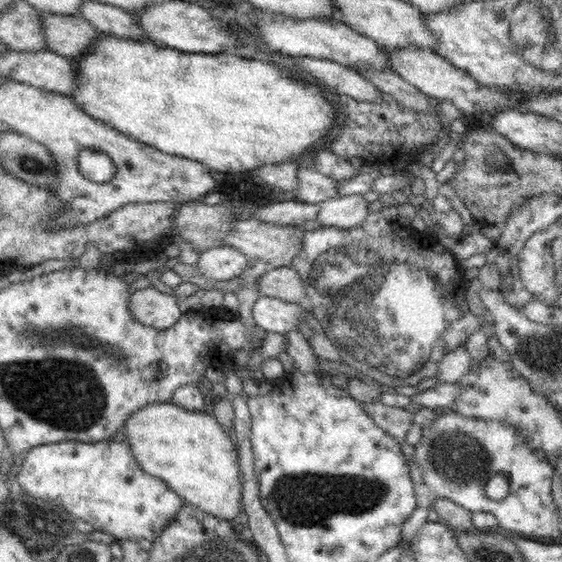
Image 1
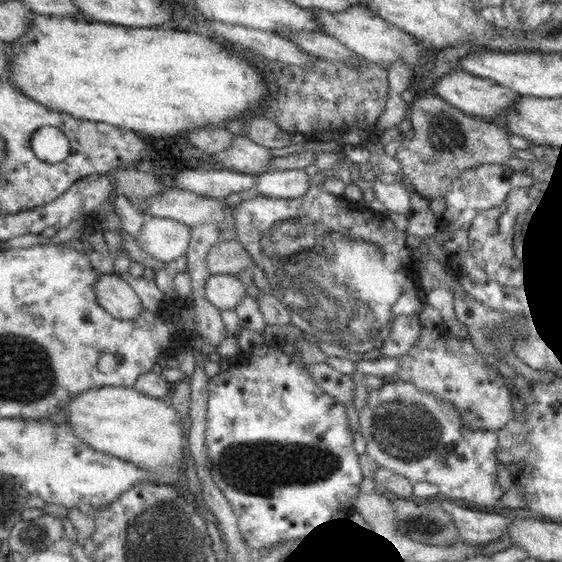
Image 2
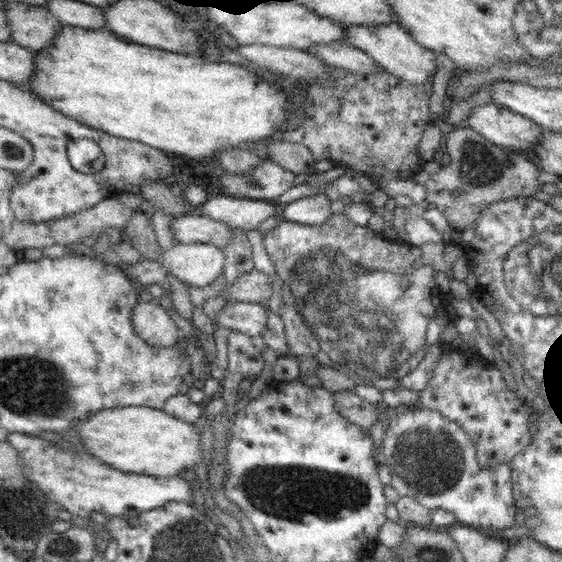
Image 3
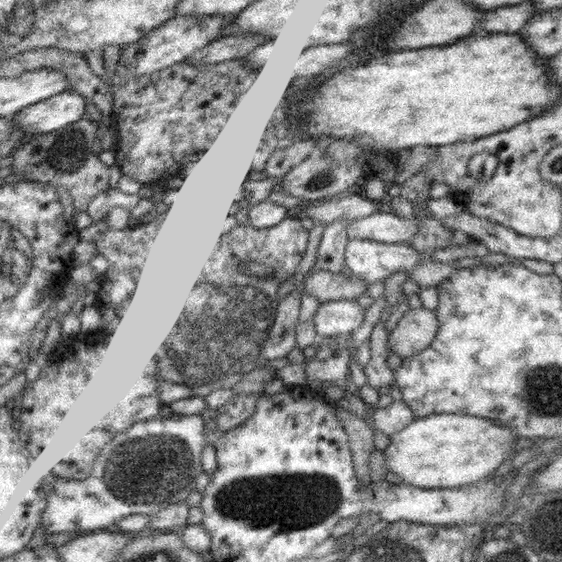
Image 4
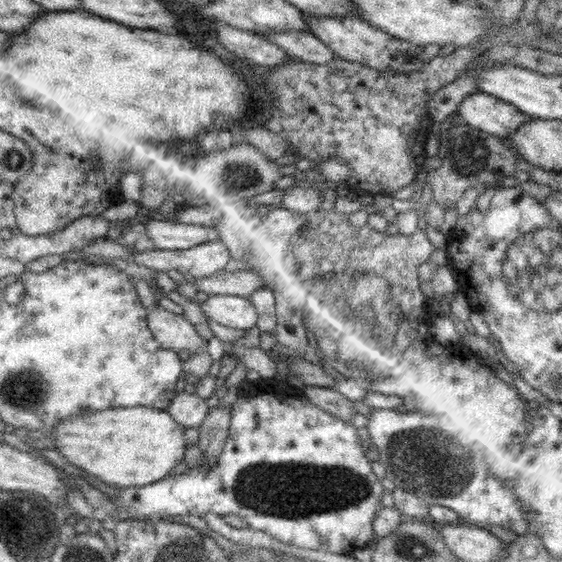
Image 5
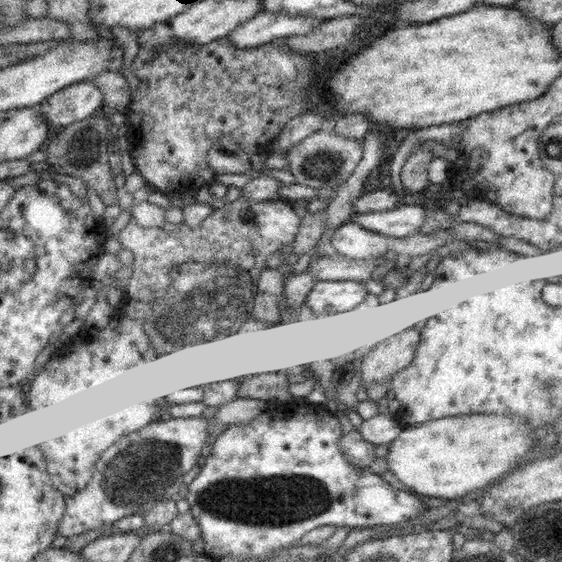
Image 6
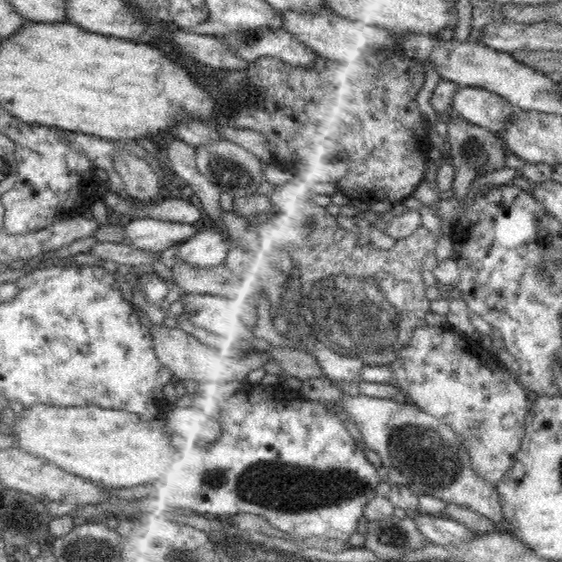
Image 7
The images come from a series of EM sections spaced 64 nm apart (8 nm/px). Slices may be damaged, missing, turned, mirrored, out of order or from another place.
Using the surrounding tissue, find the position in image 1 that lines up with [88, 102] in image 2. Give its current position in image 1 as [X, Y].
[141, 126]

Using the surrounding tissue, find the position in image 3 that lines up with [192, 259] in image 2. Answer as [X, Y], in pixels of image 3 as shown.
[225, 286]

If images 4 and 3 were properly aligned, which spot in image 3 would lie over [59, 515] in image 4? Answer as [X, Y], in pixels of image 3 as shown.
[499, 509]

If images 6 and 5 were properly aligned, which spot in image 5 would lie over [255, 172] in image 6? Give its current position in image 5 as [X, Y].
[300, 180]

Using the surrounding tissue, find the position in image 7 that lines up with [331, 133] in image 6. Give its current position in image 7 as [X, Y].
[225, 146]

